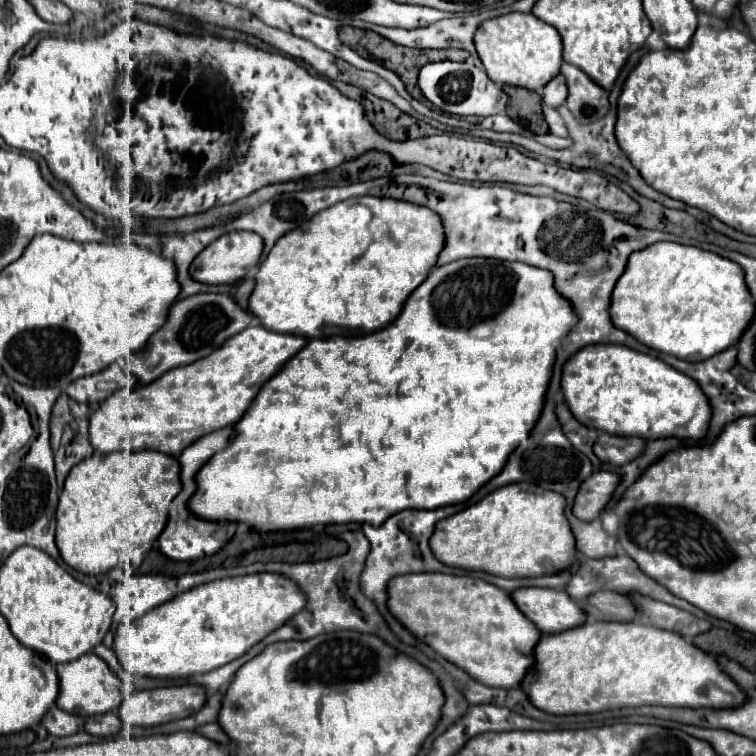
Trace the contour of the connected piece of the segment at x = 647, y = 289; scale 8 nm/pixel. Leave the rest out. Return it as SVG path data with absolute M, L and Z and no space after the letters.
M665 241L629 255L627 269L611 297L611 317L619 329L625 329L625 333L633 335L639 343L683 361L705 361L737 345L751 325L753 315L755 303L749 289L745 289L743 269L737 263L711 251Z

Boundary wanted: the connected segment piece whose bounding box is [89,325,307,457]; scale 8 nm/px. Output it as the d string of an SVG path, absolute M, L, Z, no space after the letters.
M251 325L249 329L243 329L243 333L237 333L229 341L225 341L209 357L185 365L181 369L171 369L157 381L143 385L139 389L119 389L109 399L105 399L97 409L97 413L93 413L93 417L89 419L89 435L93 447L97 453L157 449L161 453L169 453L177 457L181 449L189 447L197 437L223 429L225 425L237 423L245 415L245 411L249 409L261 387L273 375L277 375L281 365L285 365L289 357L295 357L305 345L307 345L305 337L275 333L265 329L263 325Z

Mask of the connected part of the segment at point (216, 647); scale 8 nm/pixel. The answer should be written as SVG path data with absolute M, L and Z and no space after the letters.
M253 573L245 577L209 581L155 607L137 621L121 623L115 637L115 653L125 671L133 675L177 679L195 673L207 673L245 655L257 641L263 641L269 633L285 625L293 615L305 609L305 605L307 605L305 591L301 591L299 585L295 585L293 581L289 581L279 573Z

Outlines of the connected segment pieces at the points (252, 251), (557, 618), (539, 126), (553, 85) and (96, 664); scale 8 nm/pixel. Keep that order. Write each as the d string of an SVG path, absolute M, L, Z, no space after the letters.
M231 231L215 239L211 245L207 245L195 259L189 269L191 277L201 283L211 283L211 285L227 285L227 283L237 283L241 281L251 269L259 265L263 253L263 239L253 233L253 231Z
M527 587L517 589L511 597L517 601L521 613L547 635L579 627L587 621L587 613L569 597L569 593L559 589Z
M503 87L509 95L507 115L531 133L547 133L547 123L541 113L541 97L535 91L519 87Z
M557 75L553 81L549 81L543 89L543 103L549 107L561 107L567 101L567 83L563 75Z
M87 653L85 657L79 657L77 661L71 661L71 663L61 663L55 669L57 669L57 675L59 675L57 707L65 709L67 713L87 717L87 715L117 711L119 705L127 697L123 681L119 679L119 675L113 673L109 669L109 665L101 657L97 657L95 653Z

